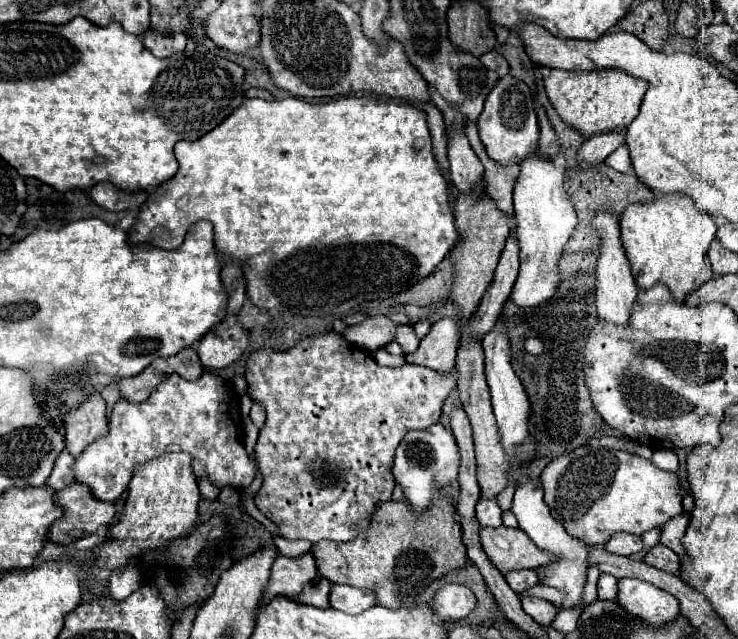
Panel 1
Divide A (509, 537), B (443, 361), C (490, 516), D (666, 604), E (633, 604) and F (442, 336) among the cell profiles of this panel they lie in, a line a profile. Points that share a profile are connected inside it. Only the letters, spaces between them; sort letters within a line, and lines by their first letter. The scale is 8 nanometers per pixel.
A
B F
C
D E

